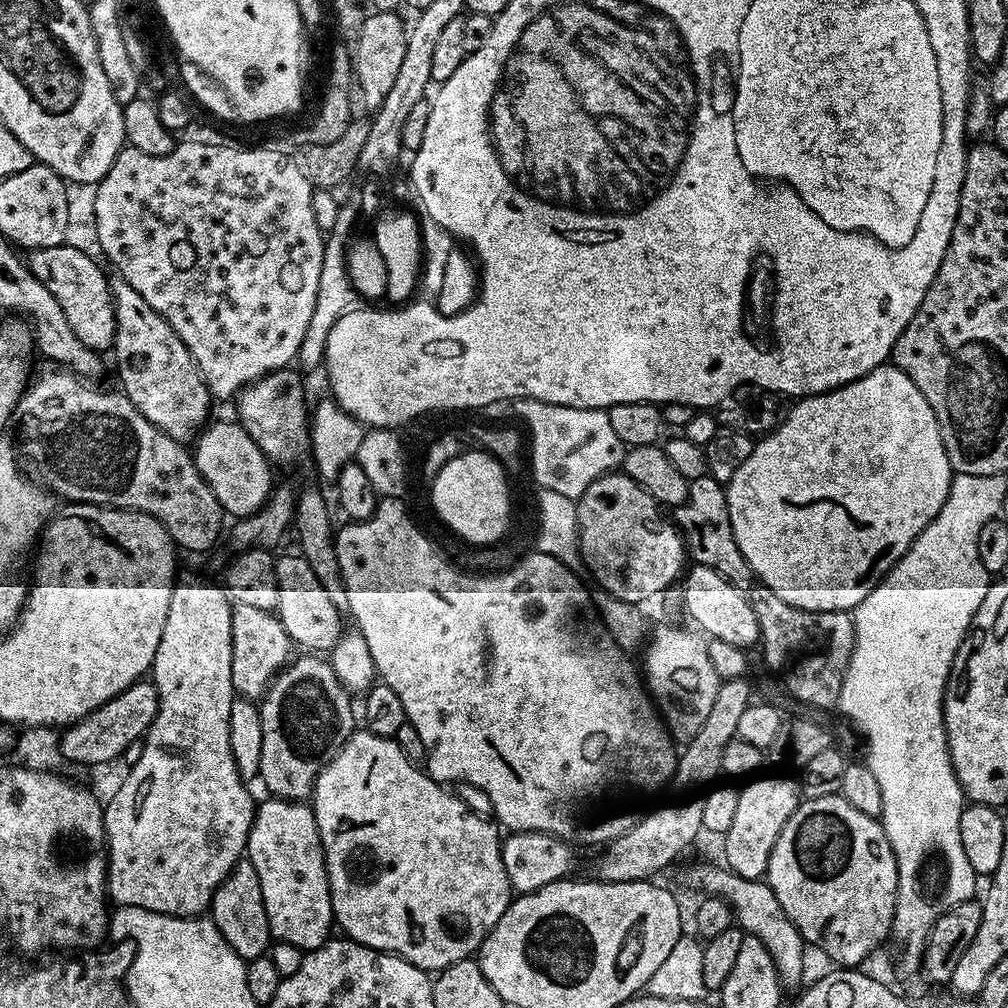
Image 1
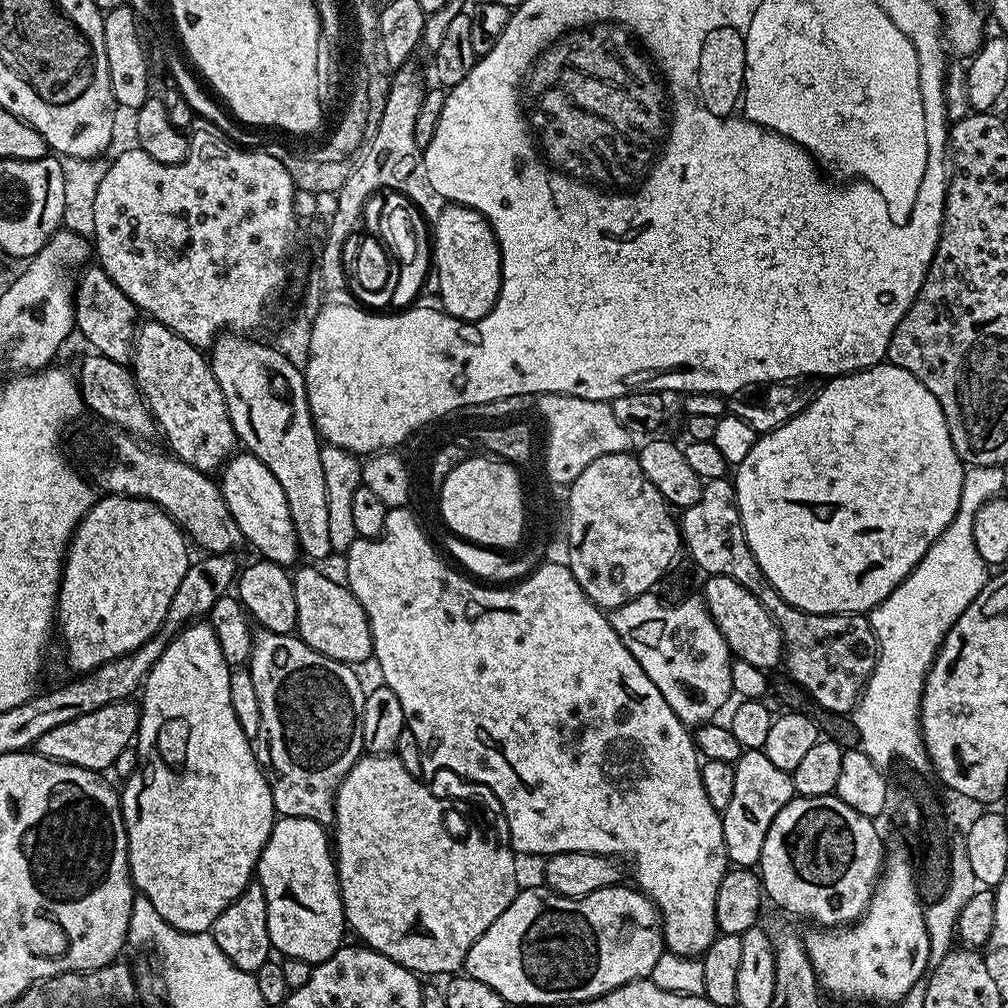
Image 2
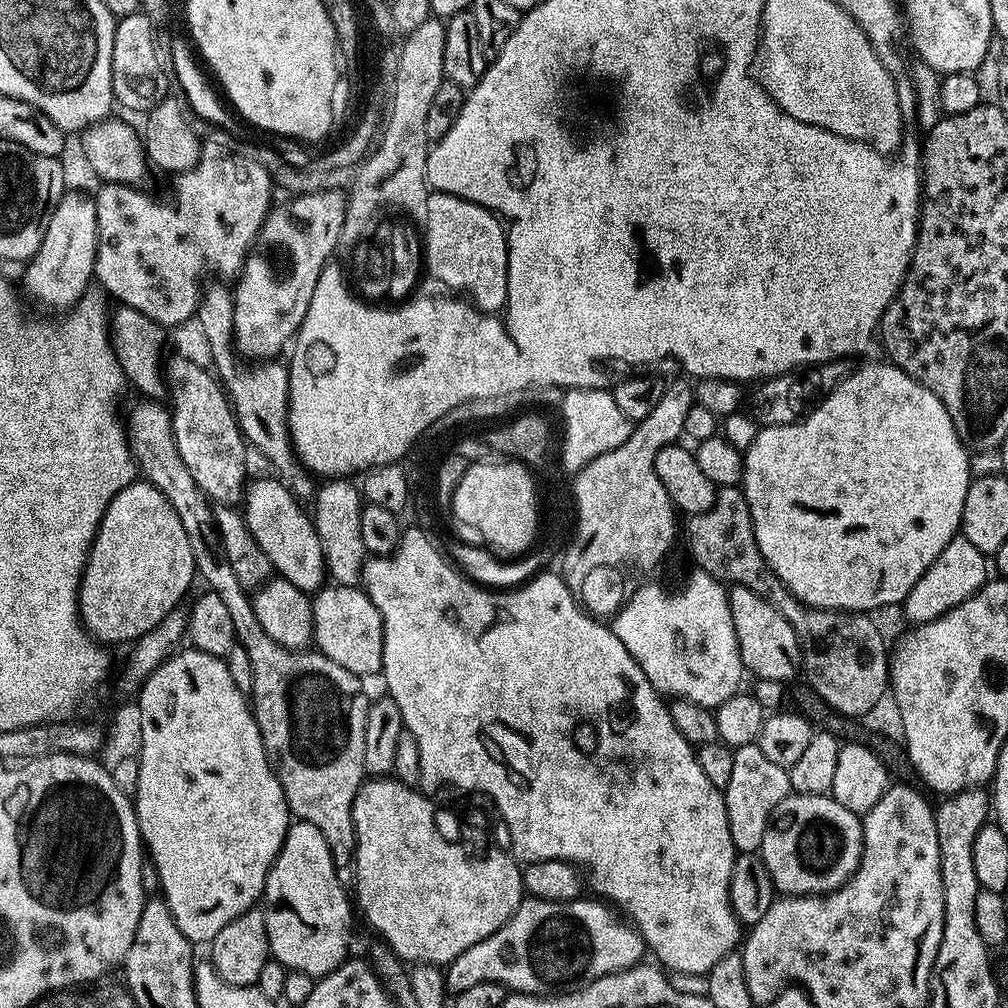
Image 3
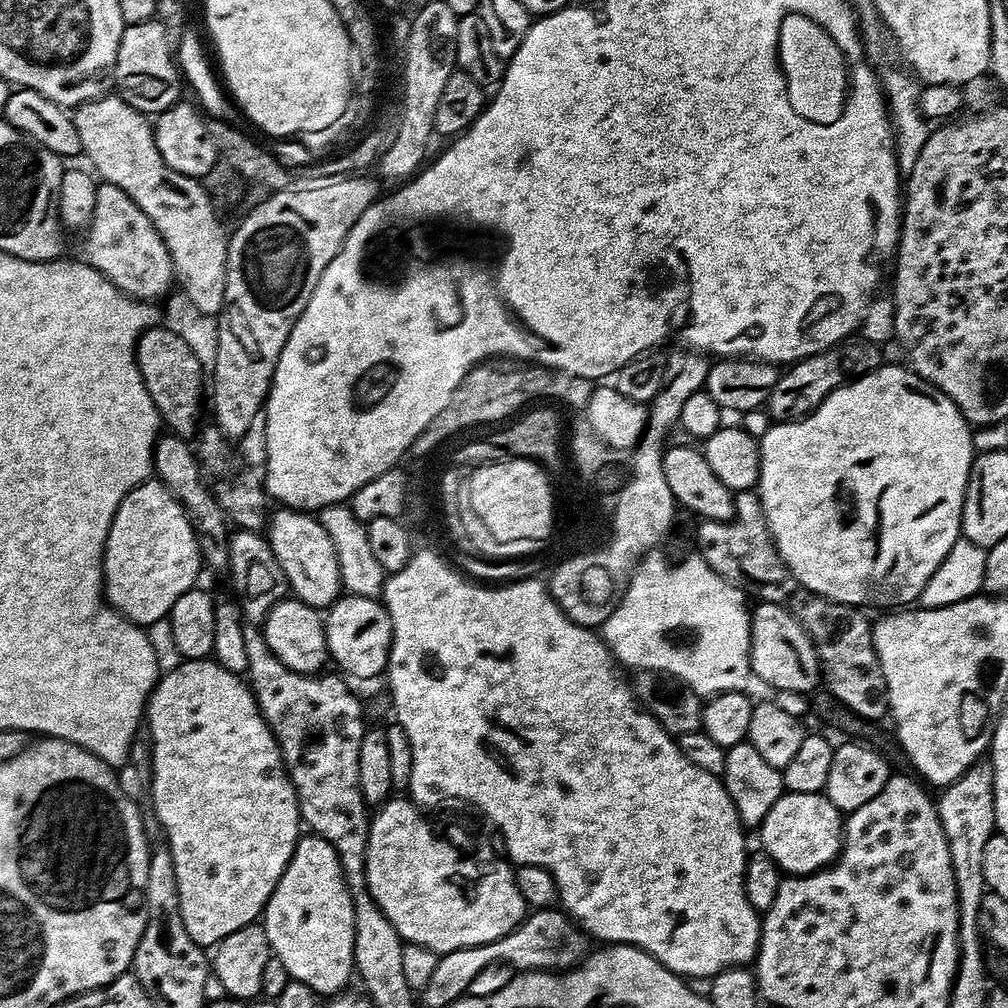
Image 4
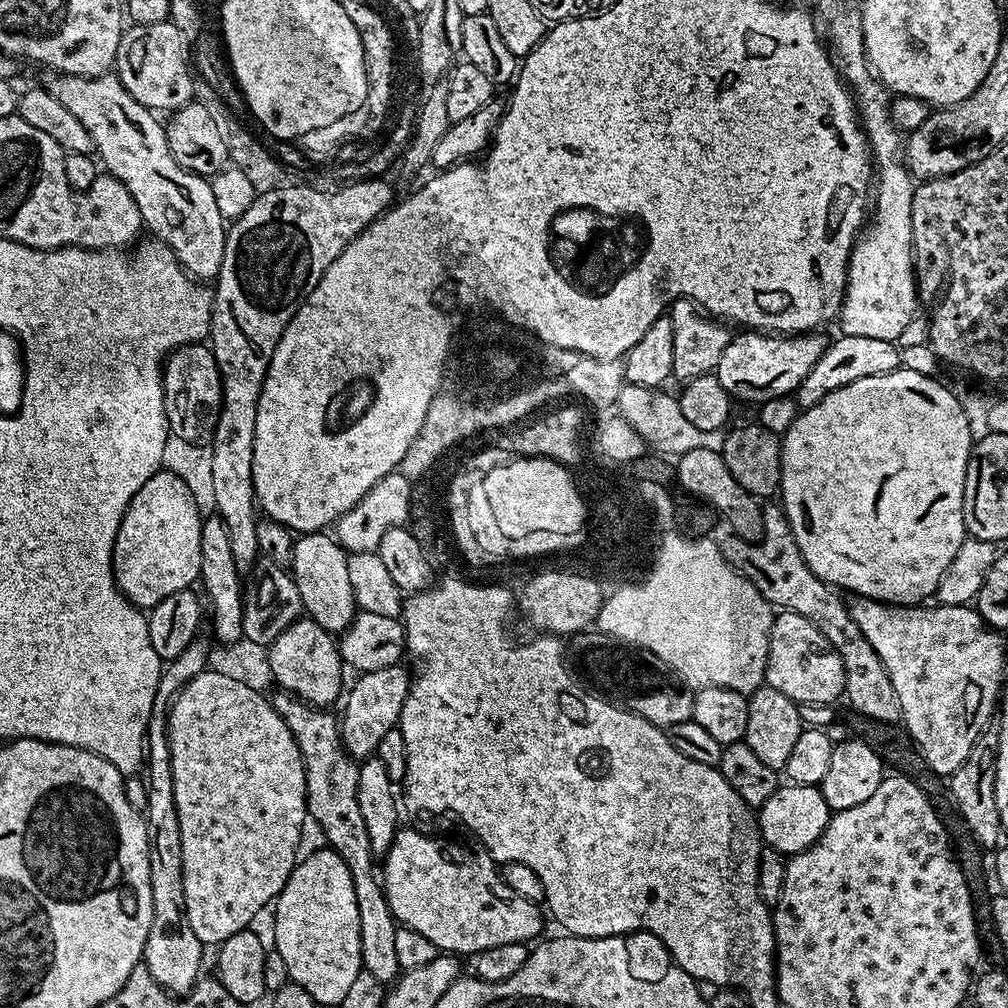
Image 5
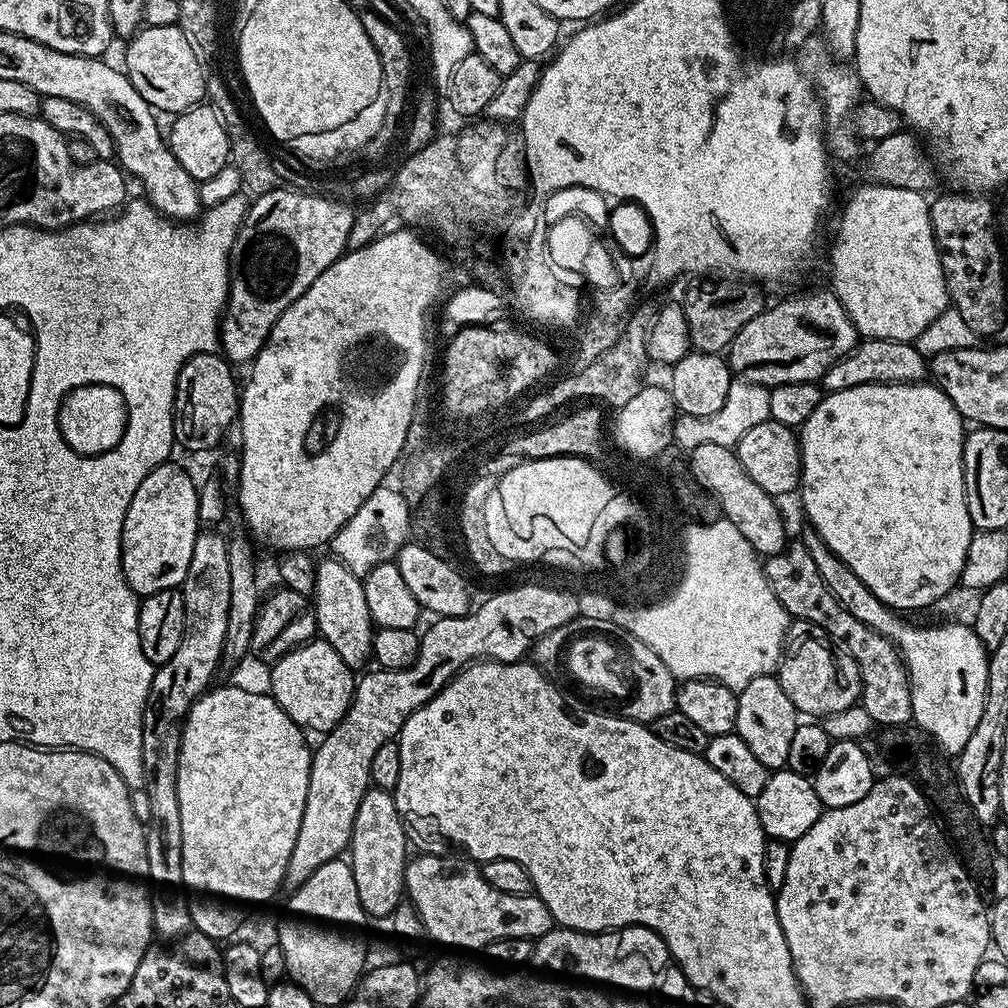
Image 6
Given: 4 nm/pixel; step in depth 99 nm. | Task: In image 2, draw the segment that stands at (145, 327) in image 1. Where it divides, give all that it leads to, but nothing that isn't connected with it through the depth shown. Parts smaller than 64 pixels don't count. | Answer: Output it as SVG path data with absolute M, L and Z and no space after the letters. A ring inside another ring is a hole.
M145 319L137 327L136 342L132 346L130 367L132 375L148 409L156 419L157 429L168 439L167 447L177 460L192 464L199 472L215 473L223 469L226 461L237 451L236 431L230 422L230 414L226 410L226 398L222 398L222 386L218 386L218 378L214 378L209 357L201 349L194 347L186 338L182 338L174 330L170 330L157 320Z

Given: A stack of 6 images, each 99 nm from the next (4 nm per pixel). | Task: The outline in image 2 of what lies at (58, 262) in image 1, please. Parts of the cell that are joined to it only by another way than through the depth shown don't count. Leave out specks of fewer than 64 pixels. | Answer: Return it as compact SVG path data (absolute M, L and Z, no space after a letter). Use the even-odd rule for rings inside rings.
M93 266L85 267L84 272L74 284L74 303L76 305L75 331L84 335L84 340L89 344L93 353L110 358L119 364L128 364L132 359L132 346L136 342L138 327L138 309L122 290L113 282L103 268Z

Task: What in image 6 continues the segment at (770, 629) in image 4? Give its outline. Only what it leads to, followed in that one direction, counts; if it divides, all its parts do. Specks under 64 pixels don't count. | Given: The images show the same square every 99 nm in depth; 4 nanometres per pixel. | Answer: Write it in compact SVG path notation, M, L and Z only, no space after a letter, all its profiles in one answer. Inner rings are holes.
M793 619L788 626L788 635L784 637L784 651L778 665L778 679L782 690L786 690L786 698L794 702L797 713L808 718L823 718L830 714L838 714L838 710L846 710L851 704L861 699L860 671L854 658L843 648L820 640L804 640L796 649L796 640L803 636L821 635L822 629L807 620Z

